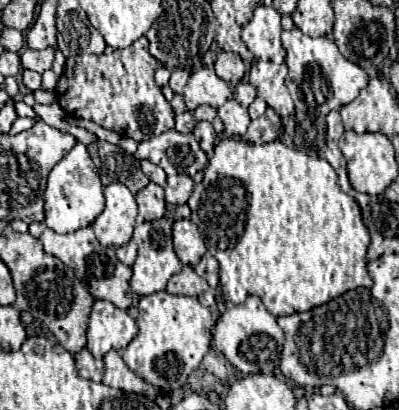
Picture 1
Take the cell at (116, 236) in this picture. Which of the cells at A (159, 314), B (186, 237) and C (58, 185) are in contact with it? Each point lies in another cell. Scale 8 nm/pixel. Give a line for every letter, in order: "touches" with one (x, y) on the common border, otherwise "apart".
A: apart
B: apart
C: touches (102, 209)

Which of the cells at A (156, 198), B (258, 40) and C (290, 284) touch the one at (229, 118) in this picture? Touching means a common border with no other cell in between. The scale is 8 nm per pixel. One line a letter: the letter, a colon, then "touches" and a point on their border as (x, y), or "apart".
A: apart
B: apart
C: touches (232, 136)

